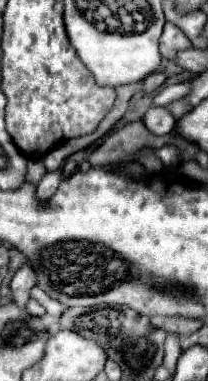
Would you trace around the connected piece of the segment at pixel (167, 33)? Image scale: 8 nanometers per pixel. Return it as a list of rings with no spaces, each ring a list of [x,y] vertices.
[[[165,23],[165,29],[163,29],[163,35],[159,39],[159,51],[165,59],[169,61],[175,61],[177,59],[177,53],[183,51],[183,49],[189,49],[191,47],[191,41],[183,35],[183,31],[173,25],[173,23]]]

